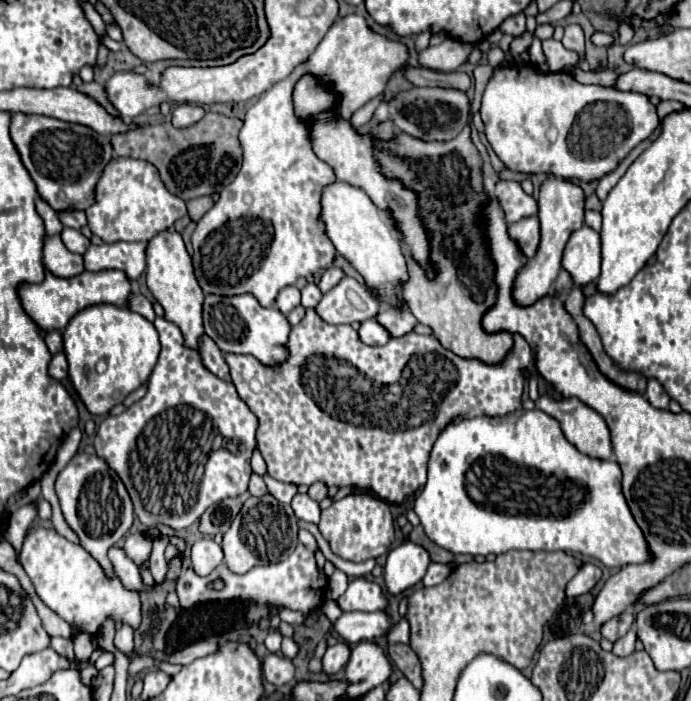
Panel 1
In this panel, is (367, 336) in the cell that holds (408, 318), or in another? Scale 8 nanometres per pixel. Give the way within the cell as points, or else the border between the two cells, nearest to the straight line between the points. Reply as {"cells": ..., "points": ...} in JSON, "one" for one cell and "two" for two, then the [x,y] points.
{"cells":"two","points":[[374,319],[381,326],[383,326],[385,330],[387,330],[387,332],[391,335],[391,338]]}

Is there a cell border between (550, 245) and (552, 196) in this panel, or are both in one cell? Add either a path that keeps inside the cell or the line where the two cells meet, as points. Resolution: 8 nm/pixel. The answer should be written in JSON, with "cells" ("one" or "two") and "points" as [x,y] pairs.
{"cells":"one","points":[[558,236],[552,223]]}

